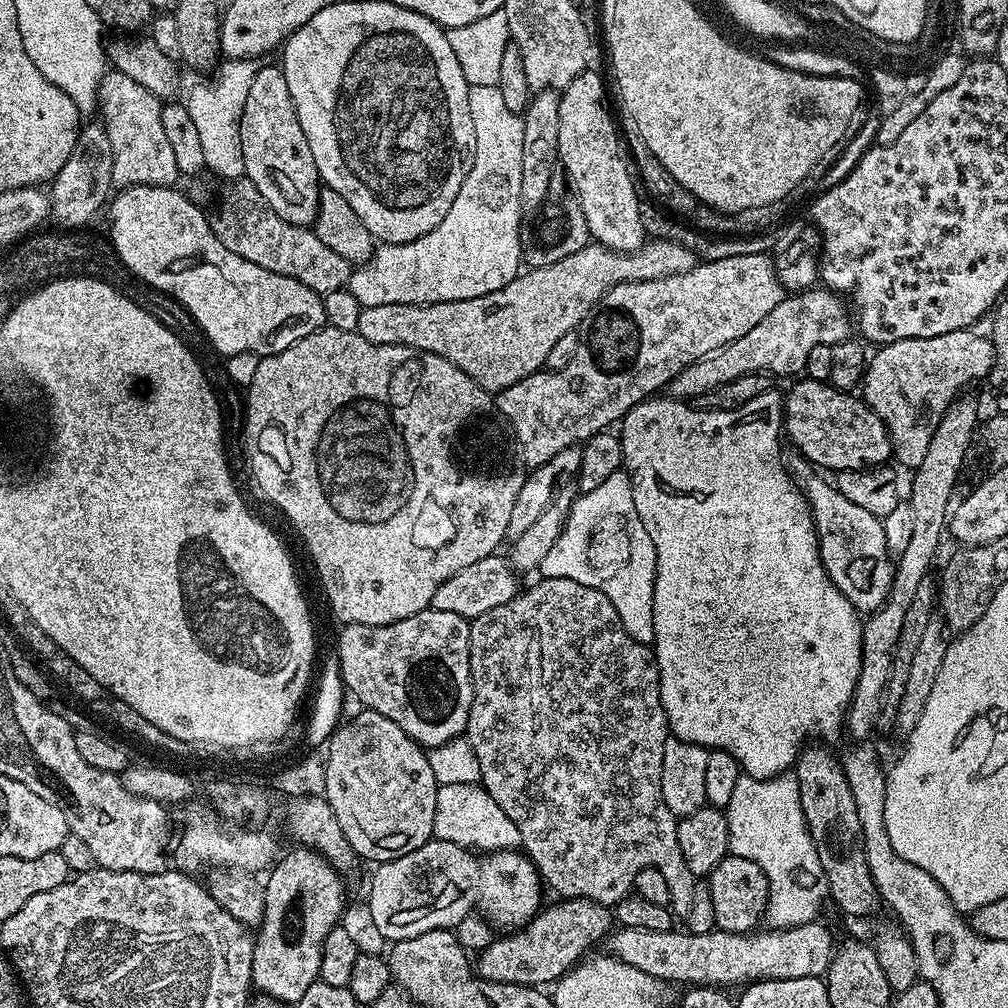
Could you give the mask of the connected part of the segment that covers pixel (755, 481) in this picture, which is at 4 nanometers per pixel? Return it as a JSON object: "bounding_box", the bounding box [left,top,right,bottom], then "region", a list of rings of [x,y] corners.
{"bounding_box":[618,395,862,780],"region":[[[765,395],[754,398],[750,402],[746,402],[746,406],[741,408],[731,408],[730,410],[705,410],[697,408],[691,403],[685,402],[680,398],[667,398],[668,400],[660,400],[661,398],[649,398],[641,402],[638,407],[631,408],[628,411],[627,418],[619,421],[618,439],[620,442],[621,453],[628,454],[632,448],[632,424],[631,420],[636,420],[640,416],[640,411],[644,412],[660,412],[656,416],[656,420],[652,420],[648,424],[648,444],[644,444],[640,448],[640,452],[636,452],[632,456],[632,468],[630,467],[630,475],[632,478],[632,489],[634,490],[634,507],[638,509],[638,518],[642,518],[642,524],[646,526],[646,530],[650,534],[650,542],[654,542],[656,547],[656,577],[654,578],[654,600],[652,606],[654,608],[654,634],[652,635],[651,647],[654,649],[656,657],[656,669],[660,675],[660,701],[662,702],[662,710],[664,711],[664,723],[671,735],[678,740],[688,740],[691,744],[701,744],[703,748],[709,750],[721,748],[723,752],[729,752],[731,756],[740,764],[741,773],[745,776],[752,776],[755,780],[768,780],[771,776],[779,776],[787,773],[789,769],[795,765],[796,757],[799,756],[801,748],[805,747],[807,736],[817,736],[817,741],[832,742],[839,732],[843,733],[846,728],[846,717],[849,708],[852,706],[852,695],[858,686],[858,674],[860,673],[860,637],[862,635],[862,624],[858,619],[856,607],[846,598],[846,594],[842,594],[842,590],[838,590],[838,586],[834,586],[834,582],[826,574],[824,563],[820,557],[820,537],[816,535],[816,527],[812,521],[812,508],[808,505],[808,499],[805,498],[803,491],[795,479],[788,477],[788,472],[784,469],[784,460],[780,457],[780,436],[778,424],[772,420],[768,420],[768,404]]]}

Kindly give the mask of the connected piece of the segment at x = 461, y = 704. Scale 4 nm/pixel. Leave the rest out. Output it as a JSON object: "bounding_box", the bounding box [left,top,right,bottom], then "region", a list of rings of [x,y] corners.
{"bounding_box":[334,606,472,746],"region":[[[431,606],[423,608],[421,612],[410,614],[408,618],[395,620],[382,626],[370,626],[369,624],[346,624],[339,630],[340,637],[336,640],[334,651],[340,658],[340,676],[343,680],[345,689],[352,692],[361,700],[365,709],[382,714],[390,718],[390,722],[398,722],[402,730],[410,739],[415,740],[421,746],[435,746],[445,744],[457,739],[468,727],[468,714],[472,705],[472,676],[468,670],[468,629],[469,621],[458,614],[450,614],[450,610],[438,610]]]}

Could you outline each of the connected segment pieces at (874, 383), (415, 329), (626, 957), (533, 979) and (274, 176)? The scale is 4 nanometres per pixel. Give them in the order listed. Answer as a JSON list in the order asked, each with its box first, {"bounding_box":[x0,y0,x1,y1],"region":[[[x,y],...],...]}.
[{"bounding_box":[862,328,994,470],"region":[[[963,328],[934,338],[895,340],[892,344],[877,347],[875,351],[871,353],[868,370],[864,373],[862,399],[874,414],[878,414],[878,418],[882,418],[892,440],[895,463],[905,464],[908,470],[914,470],[922,458],[926,458],[926,449],[930,446],[930,438],[934,438],[934,430],[938,430],[938,422],[942,422],[942,414],[946,414],[952,401],[965,391],[964,384],[972,384],[983,376],[985,379],[991,373],[994,346],[987,335],[979,336],[976,330]]]},{"bounding_box":[356,241,698,394],"region":[[[674,241],[645,242],[638,251],[631,253],[611,252],[600,244],[589,242],[578,254],[570,254],[568,260],[554,262],[554,266],[528,268],[521,271],[515,280],[502,290],[482,294],[478,298],[455,300],[446,306],[439,304],[387,304],[361,308],[356,331],[362,338],[375,344],[401,344],[430,354],[446,356],[458,370],[471,374],[490,394],[499,394],[514,382],[538,371],[538,366],[547,365],[550,349],[562,334],[576,332],[589,319],[589,309],[595,302],[603,301],[605,292],[624,279],[653,280],[670,274],[678,274],[695,268],[698,257],[692,250]]]},{"bounding_box":[607,922,834,986],"region":[[[821,922],[799,924],[783,930],[753,931],[751,934],[742,932],[721,932],[713,930],[706,934],[694,934],[689,930],[634,930],[633,928],[617,927],[607,937],[607,951],[616,959],[642,970],[661,982],[681,980],[684,986],[728,986],[724,984],[747,985],[757,980],[785,980],[786,978],[823,977],[832,965],[834,943],[828,928]]]},{"bounding_box":[474,898,614,986],"region":[[[560,898],[555,902],[557,904],[552,904],[549,908],[547,905],[537,912],[536,917],[515,934],[503,935],[506,937],[502,940],[489,939],[479,949],[480,957],[474,960],[475,975],[495,984],[544,986],[540,984],[547,980],[558,980],[569,966],[575,965],[589,951],[587,948],[591,944],[598,943],[600,939],[601,943],[613,931],[614,916],[609,905],[593,900],[567,898]]]},{"bounding_box":[240,66,322,228],"region":[[[262,66],[247,91],[245,109],[240,118],[241,152],[244,159],[244,176],[266,198],[266,202],[282,218],[291,224],[303,228],[315,225],[322,181],[318,166],[314,164],[314,154],[306,142],[306,134],[302,134],[302,126],[298,122],[298,114],[294,110],[294,98],[290,98],[290,86],[286,86],[283,67],[268,68]]]}]

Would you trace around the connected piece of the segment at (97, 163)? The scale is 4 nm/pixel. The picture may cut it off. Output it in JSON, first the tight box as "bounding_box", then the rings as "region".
{"bounding_box":[50,123,113,230],"region":[[[85,123],[76,133],[76,145],[62,170],[50,184],[50,220],[53,225],[64,230],[80,230],[96,216],[96,211],[103,209],[109,203],[110,193],[113,191],[112,182],[112,151],[110,150],[110,138],[106,138],[106,130],[103,123]]]}

